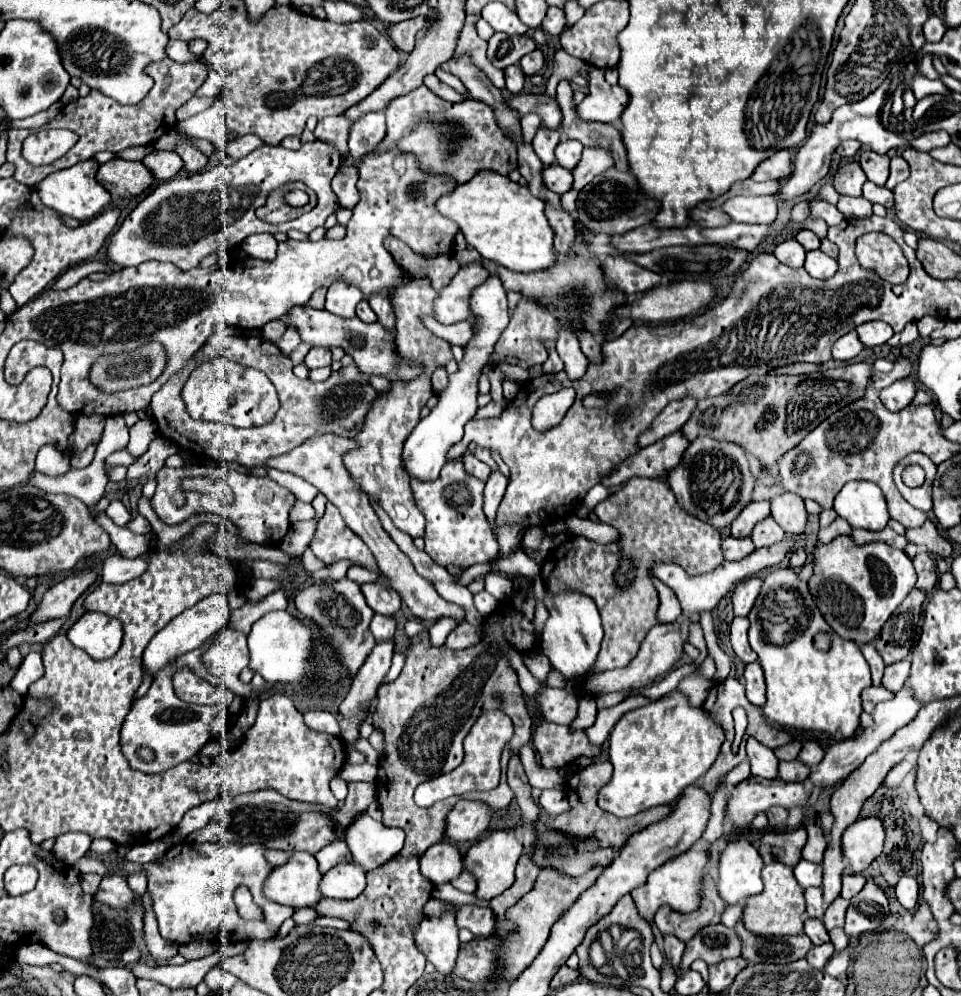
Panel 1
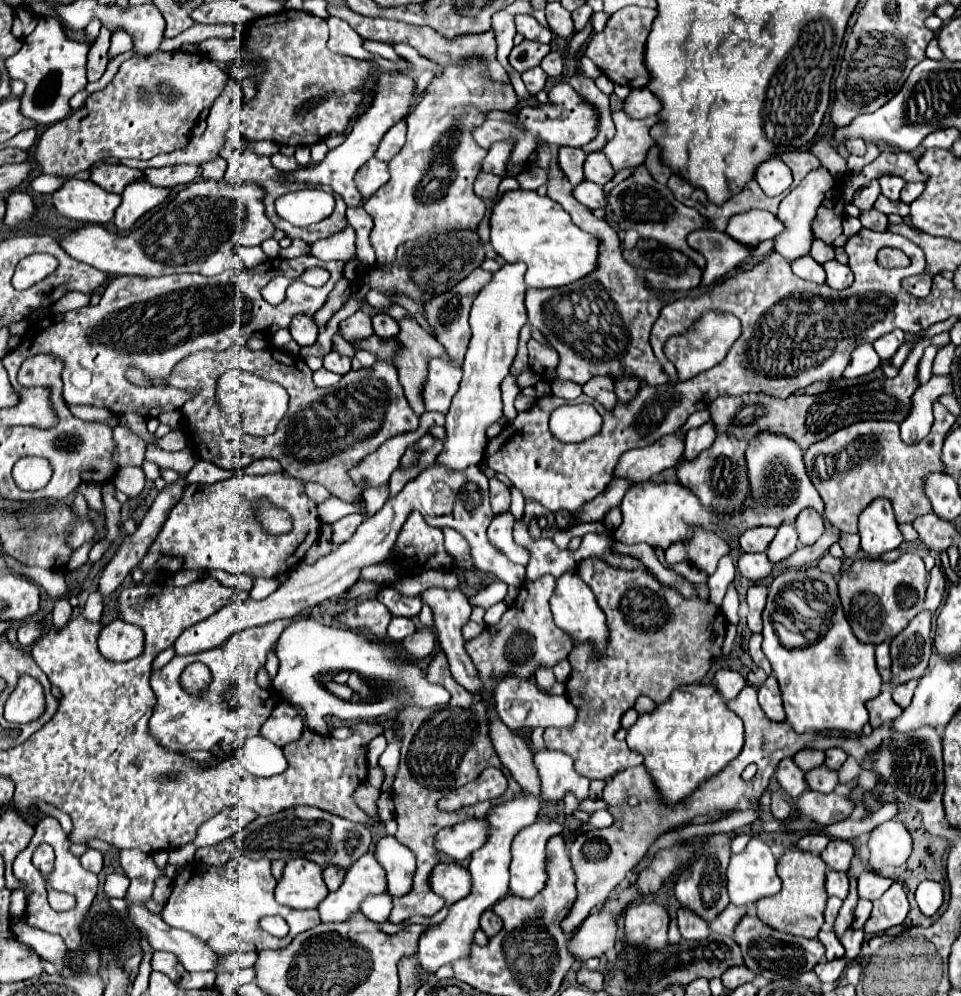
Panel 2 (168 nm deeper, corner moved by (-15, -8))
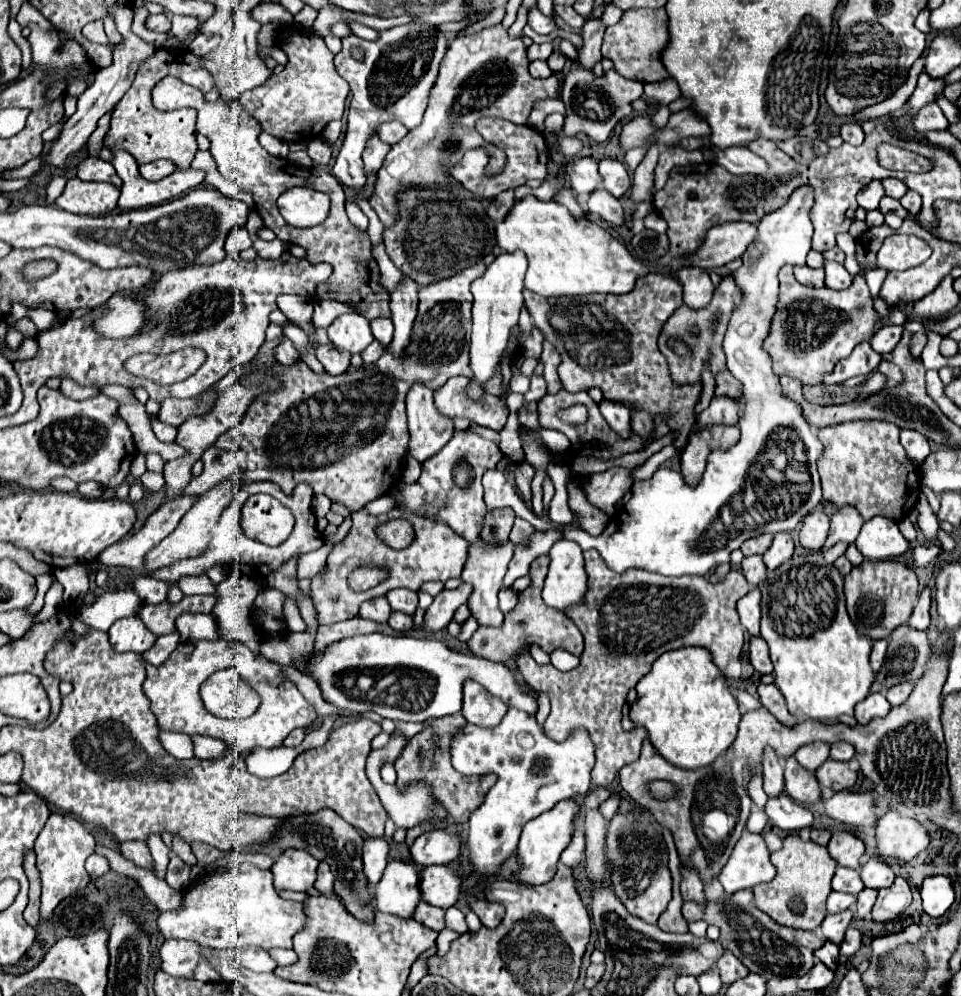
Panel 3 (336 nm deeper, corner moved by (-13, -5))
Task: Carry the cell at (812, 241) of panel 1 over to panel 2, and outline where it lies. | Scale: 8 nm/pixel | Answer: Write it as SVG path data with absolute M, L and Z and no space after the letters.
M819 238L813 240L813 244L811 244L811 252L809 252L809 254L811 254L819 264L823 264L823 262L835 258L835 250L833 250L833 246L831 246L831 244L825 244L825 242L819 240Z

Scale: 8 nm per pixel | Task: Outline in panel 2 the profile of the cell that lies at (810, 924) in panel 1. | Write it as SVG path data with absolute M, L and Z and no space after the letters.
M821 930L819 932L819 940L823 942L823 946L827 948L827 960L835 960L835 958L841 958L843 954L845 954L845 948L843 948L843 944L841 944L841 940L837 938L837 934L833 932L833 930L829 930L829 932L825 932L825 930Z

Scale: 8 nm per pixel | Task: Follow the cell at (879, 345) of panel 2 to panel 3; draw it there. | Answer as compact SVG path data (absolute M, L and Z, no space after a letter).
M889 325L889 327L879 329L879 331L871 337L871 347L873 347L879 355L891 353L891 351L895 349L895 345L899 343L899 339L901 339L901 331L903 331L903 327L899 327L899 325Z

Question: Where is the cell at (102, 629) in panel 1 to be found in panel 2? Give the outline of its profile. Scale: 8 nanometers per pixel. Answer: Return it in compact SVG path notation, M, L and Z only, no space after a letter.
M113 620L103 626L97 648L111 662L127 662L143 652L143 630L123 620Z

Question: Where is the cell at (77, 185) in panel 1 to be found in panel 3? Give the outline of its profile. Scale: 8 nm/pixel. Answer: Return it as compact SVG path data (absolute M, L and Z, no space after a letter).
M71 177L55 205L69 213L105 215L117 207L117 199L119 189L111 183L89 183Z

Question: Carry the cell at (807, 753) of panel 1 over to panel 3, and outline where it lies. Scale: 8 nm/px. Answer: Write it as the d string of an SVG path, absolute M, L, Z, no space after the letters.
M839 741L831 745L831 757L837 761L849 761L853 755L855 755L855 747L851 743Z

